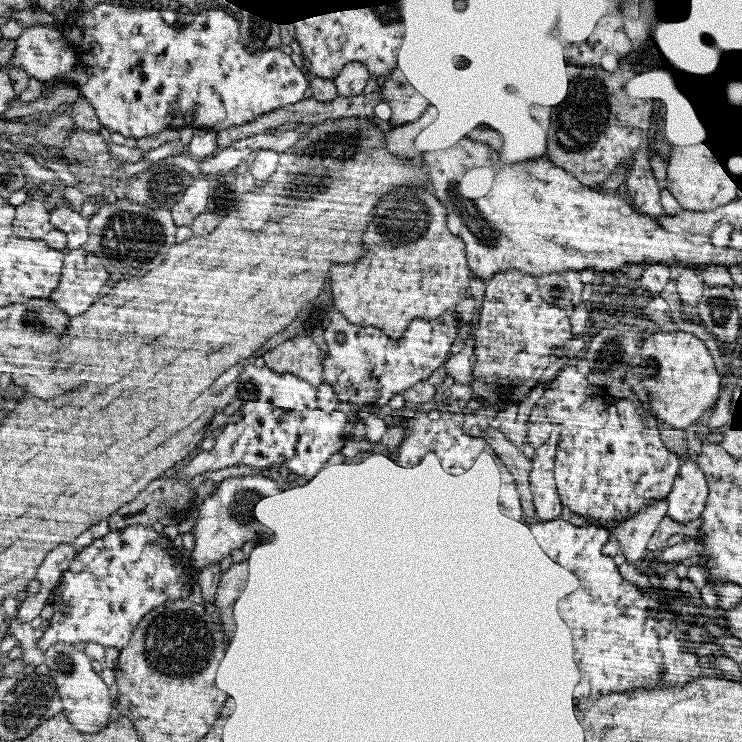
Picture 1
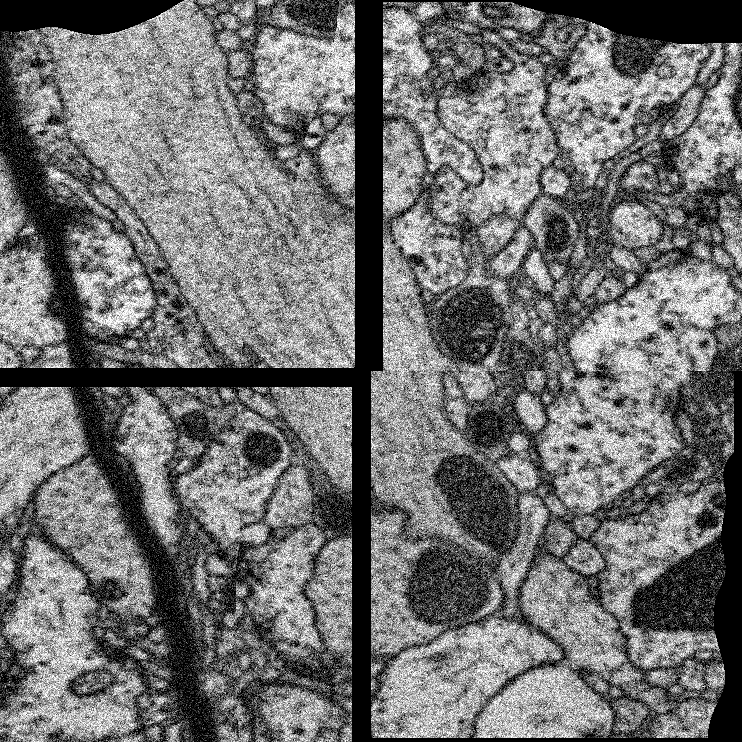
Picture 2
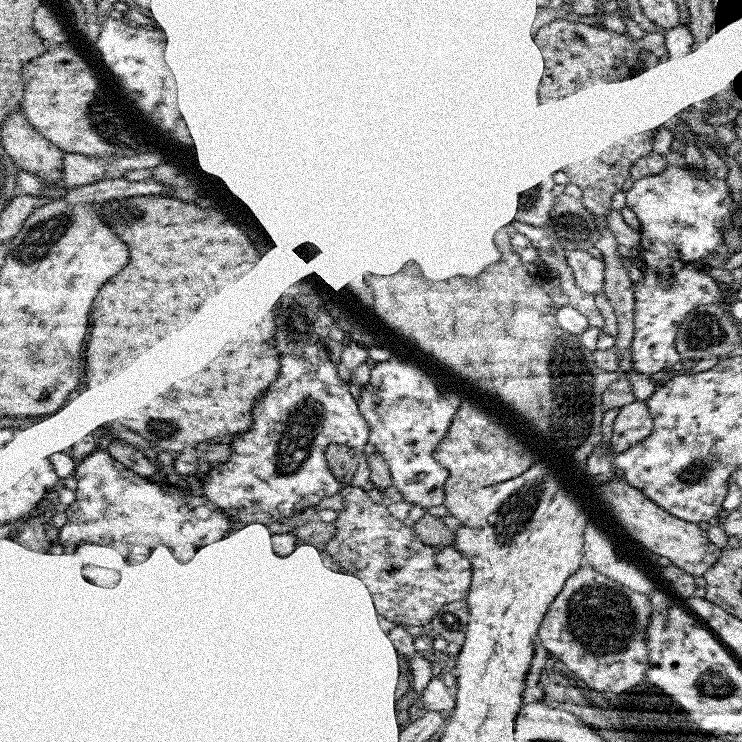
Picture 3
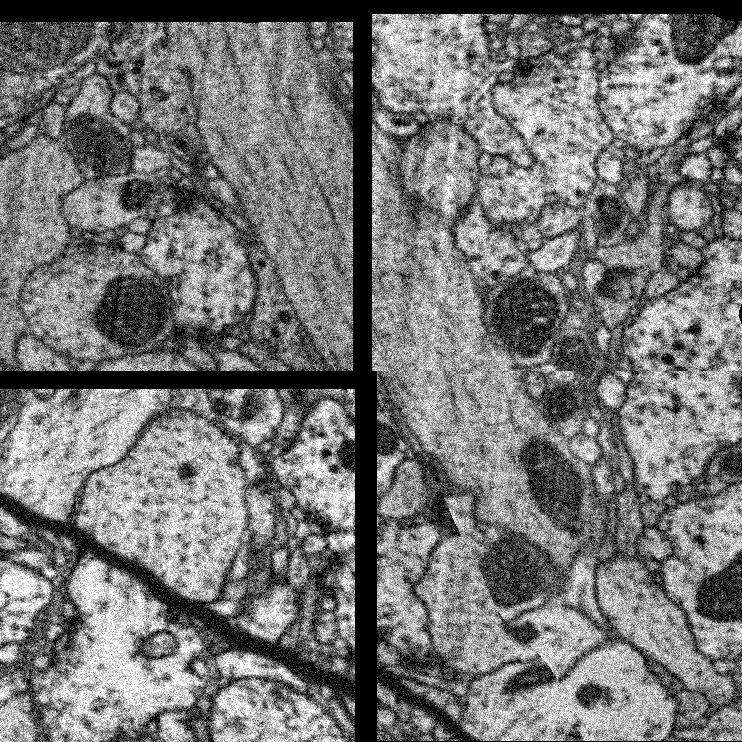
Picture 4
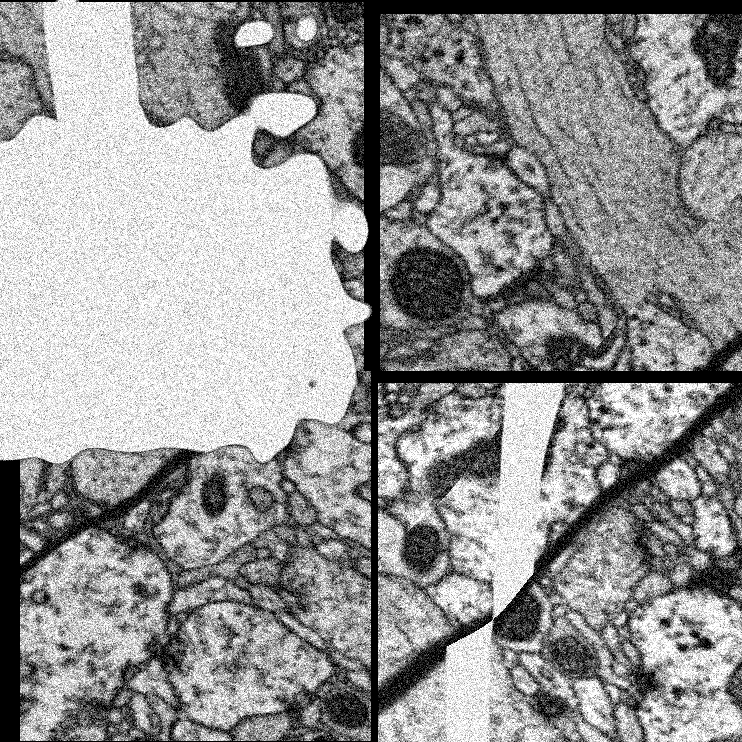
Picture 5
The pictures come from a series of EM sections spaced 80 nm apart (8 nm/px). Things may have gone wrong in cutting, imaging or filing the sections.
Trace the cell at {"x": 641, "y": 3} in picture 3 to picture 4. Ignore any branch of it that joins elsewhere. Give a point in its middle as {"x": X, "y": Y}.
{"x": 687, "y": 207}

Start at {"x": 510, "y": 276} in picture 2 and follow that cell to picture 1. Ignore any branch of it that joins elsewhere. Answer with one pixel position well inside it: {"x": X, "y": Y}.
{"x": 76, "y": 228}

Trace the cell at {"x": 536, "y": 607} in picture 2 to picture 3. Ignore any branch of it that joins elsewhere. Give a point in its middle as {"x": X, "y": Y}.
{"x": 683, "y": 543}

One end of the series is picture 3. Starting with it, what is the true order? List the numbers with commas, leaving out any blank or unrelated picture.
3, 5, 1, 4, 2

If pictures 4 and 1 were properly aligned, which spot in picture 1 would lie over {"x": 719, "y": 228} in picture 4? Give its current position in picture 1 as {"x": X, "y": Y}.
{"x": 17, "y": 62}

